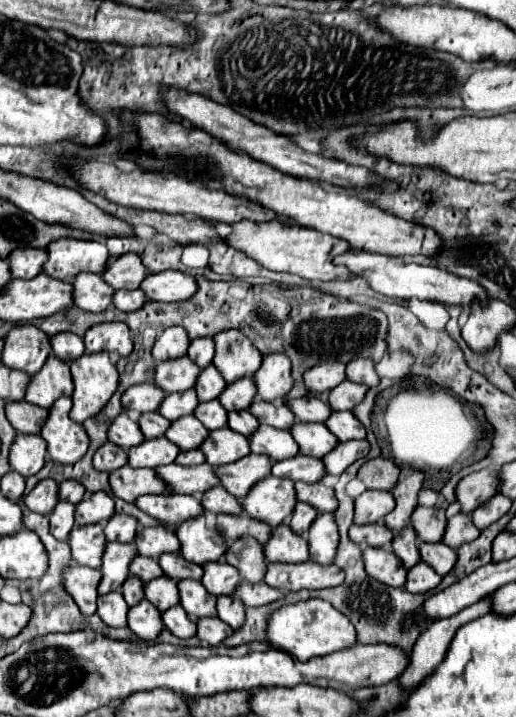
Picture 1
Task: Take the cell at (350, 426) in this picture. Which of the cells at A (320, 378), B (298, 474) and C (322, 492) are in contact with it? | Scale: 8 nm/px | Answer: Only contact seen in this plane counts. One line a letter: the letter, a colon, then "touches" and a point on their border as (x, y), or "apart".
A: apart
B: apart
C: apart

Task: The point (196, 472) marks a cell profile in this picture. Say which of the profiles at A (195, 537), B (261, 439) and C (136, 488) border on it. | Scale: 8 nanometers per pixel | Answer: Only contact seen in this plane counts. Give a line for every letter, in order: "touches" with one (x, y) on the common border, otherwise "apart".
A: apart
B: apart
C: touches (161, 479)

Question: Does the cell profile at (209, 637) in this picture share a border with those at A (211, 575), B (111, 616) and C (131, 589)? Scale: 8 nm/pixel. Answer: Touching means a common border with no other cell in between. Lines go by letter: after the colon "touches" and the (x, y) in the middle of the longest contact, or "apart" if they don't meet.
A: apart
B: apart
C: apart

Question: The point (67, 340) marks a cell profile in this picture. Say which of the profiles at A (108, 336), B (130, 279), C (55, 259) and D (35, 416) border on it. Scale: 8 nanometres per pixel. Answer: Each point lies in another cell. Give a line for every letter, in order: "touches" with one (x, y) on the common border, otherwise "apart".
A: touches (83, 345)
B: apart
C: apart
D: apart

